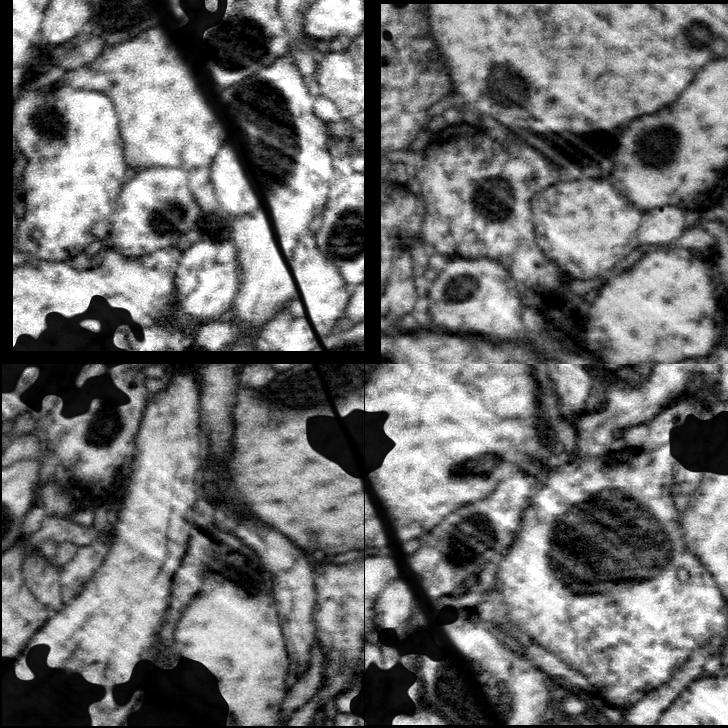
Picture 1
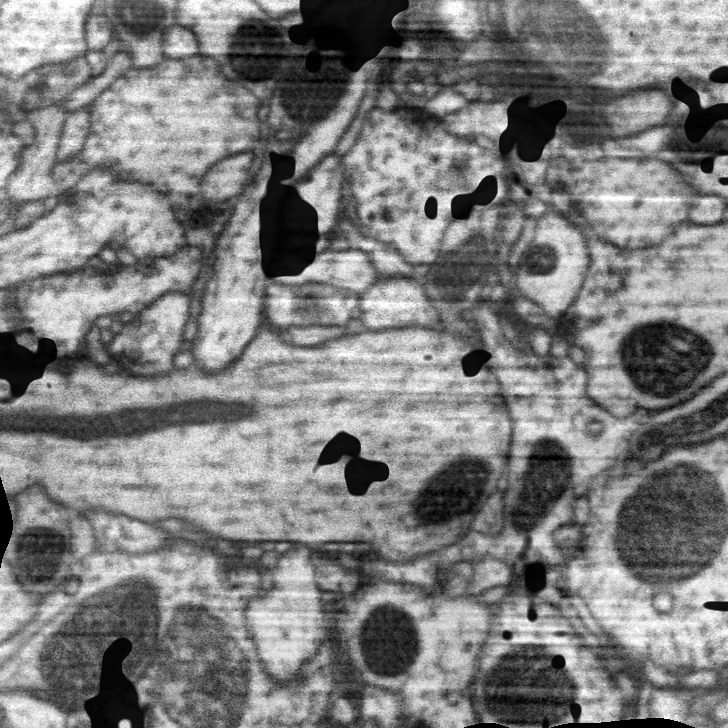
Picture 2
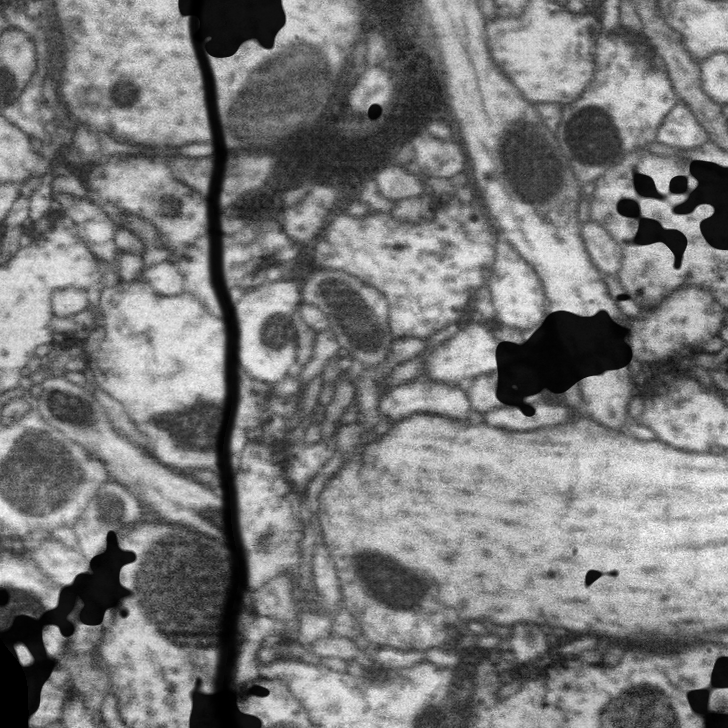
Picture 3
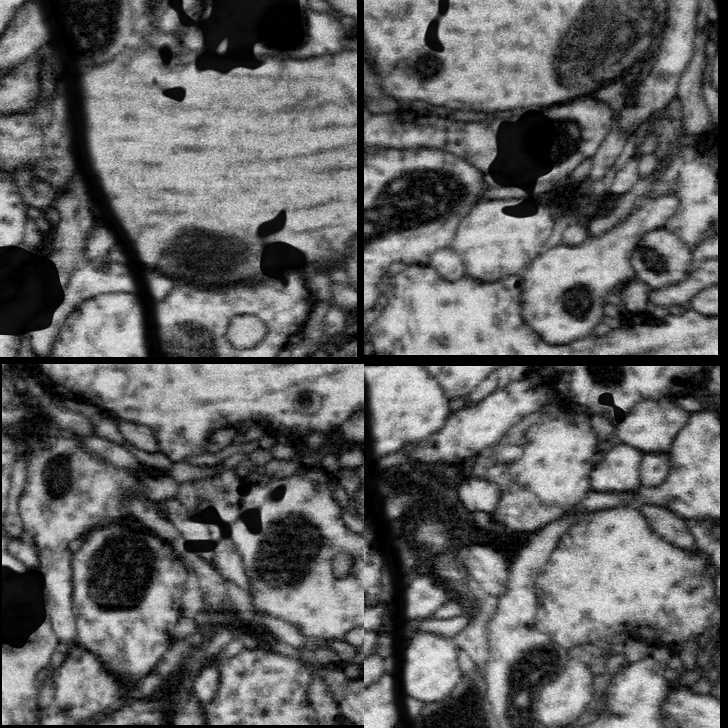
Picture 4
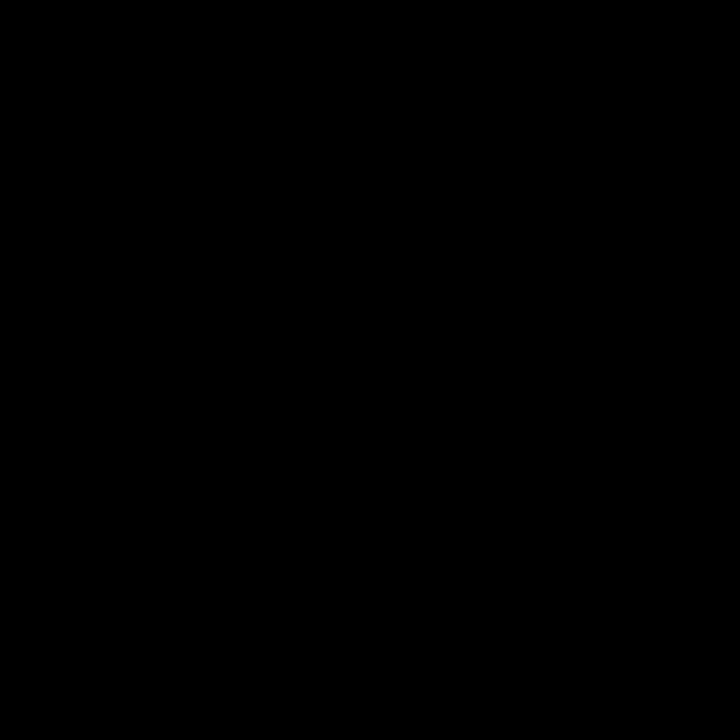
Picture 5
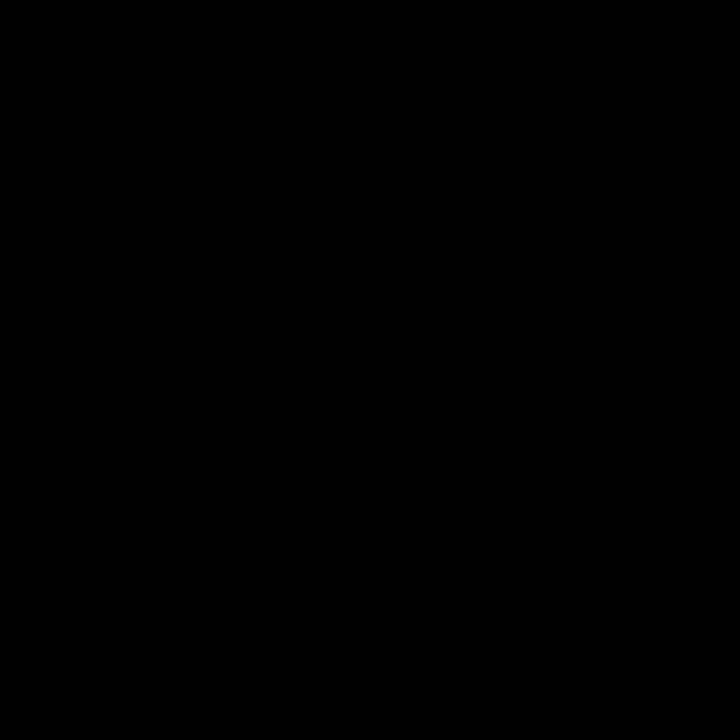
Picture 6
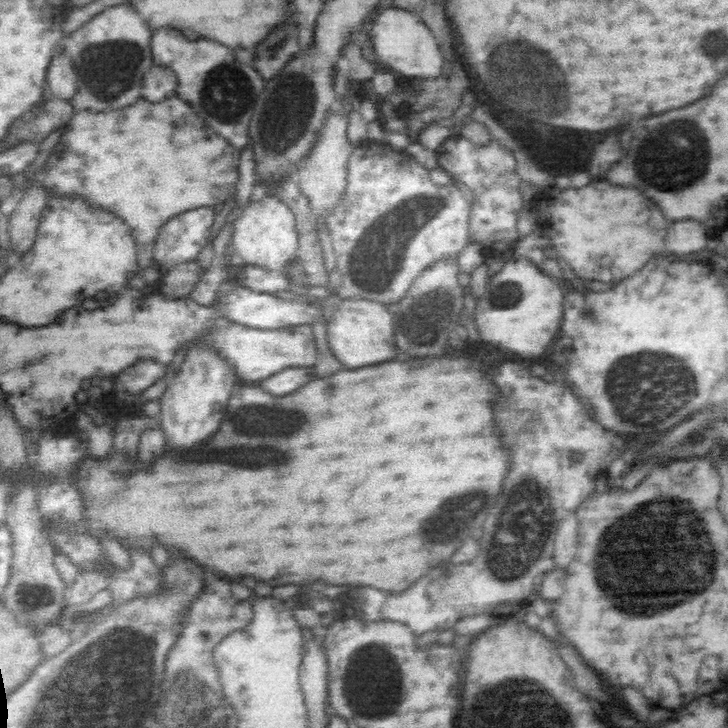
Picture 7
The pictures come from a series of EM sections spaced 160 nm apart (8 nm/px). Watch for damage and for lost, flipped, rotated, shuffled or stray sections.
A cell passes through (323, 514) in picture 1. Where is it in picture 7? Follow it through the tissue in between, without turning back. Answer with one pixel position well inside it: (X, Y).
(368, 478)

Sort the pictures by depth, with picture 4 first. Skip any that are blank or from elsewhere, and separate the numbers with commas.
4, 3, 2, 7, 1

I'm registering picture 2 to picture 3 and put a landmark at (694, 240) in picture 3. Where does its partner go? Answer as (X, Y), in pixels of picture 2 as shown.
(147, 155)

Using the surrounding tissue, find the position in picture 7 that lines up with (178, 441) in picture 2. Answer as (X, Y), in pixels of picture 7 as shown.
(159, 490)

